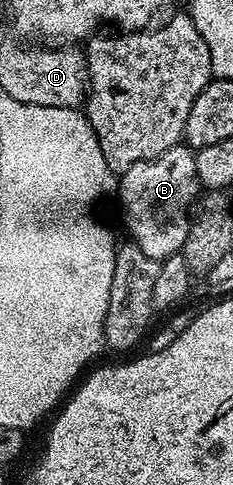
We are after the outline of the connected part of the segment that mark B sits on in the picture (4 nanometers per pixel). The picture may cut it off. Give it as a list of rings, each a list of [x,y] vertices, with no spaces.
[[[185,144],[168,148],[152,160],[132,164],[121,171],[116,186],[122,222],[131,234],[133,245],[152,256],[159,264],[174,254],[181,254],[186,239],[188,215],[200,197],[195,151]]]

